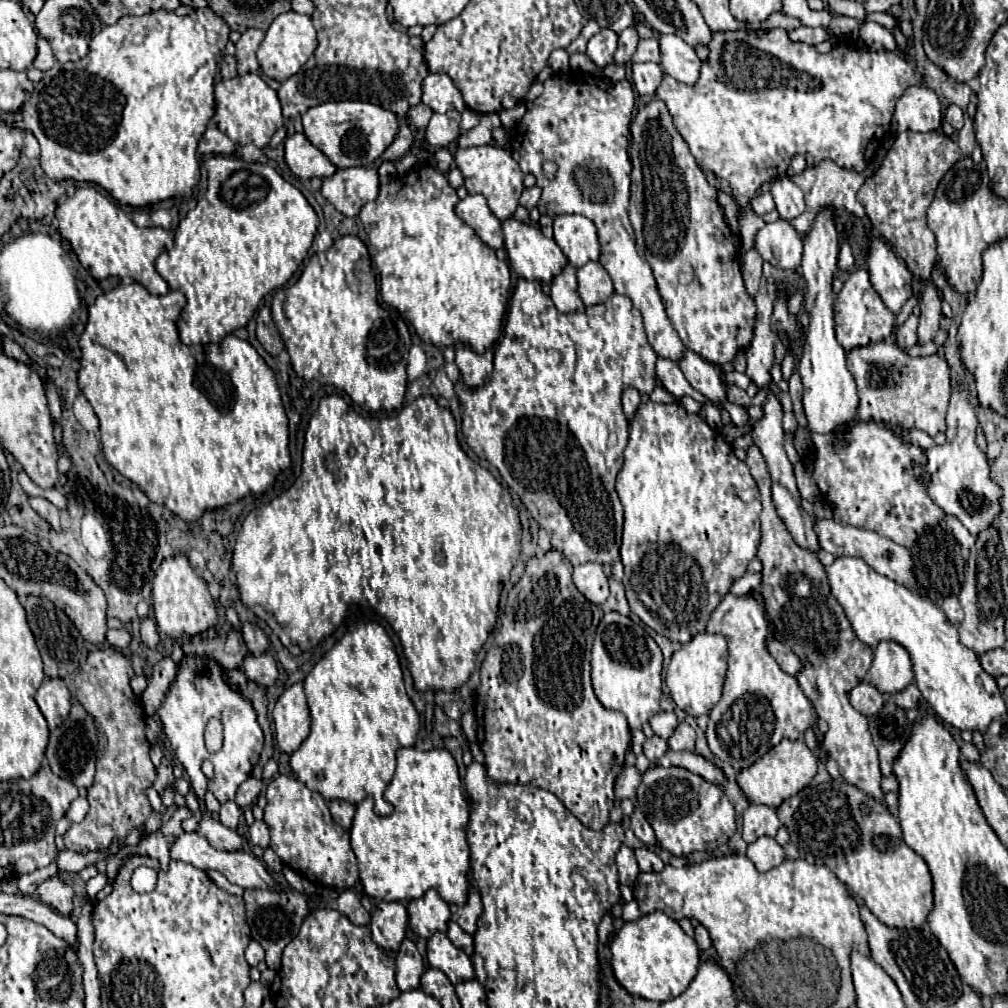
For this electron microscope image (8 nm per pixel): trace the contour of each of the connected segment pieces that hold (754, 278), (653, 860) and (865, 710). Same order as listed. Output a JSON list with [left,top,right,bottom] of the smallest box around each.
[[741,248,763,298],[635,846,663,872],[849,682,885,718]]

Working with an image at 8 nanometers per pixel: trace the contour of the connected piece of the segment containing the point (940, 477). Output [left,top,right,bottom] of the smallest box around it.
[921,386,1001,534]

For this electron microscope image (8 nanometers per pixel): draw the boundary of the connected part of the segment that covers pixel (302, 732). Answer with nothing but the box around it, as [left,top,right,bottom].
[273,682,309,754]

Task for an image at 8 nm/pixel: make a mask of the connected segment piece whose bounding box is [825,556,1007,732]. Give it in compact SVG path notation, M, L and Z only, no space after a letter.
M837 558L829 568L825 568L825 572L831 592L845 610L845 616L859 640L871 648L875 648L881 640L893 640L909 652L915 686L937 716L957 730L985 732L993 720L1003 724L1007 722L1007 708L995 678L989 676L981 668L979 658L959 642L957 628L947 622L937 604L911 592L903 584L877 574L859 558Z

